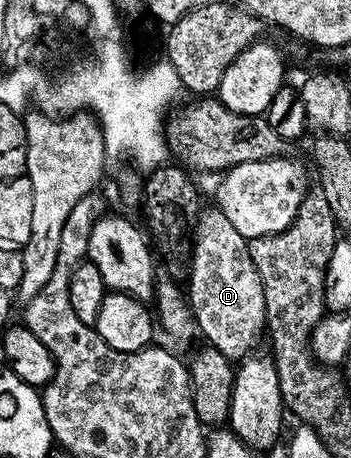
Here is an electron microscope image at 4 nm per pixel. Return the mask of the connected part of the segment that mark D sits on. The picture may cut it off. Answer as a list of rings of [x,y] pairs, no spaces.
[[[216,206],[197,215],[192,228],[192,258],[186,277],[186,302],[209,347],[218,350],[230,362],[249,355],[265,331],[265,290],[248,252],[248,240],[235,230]]]

